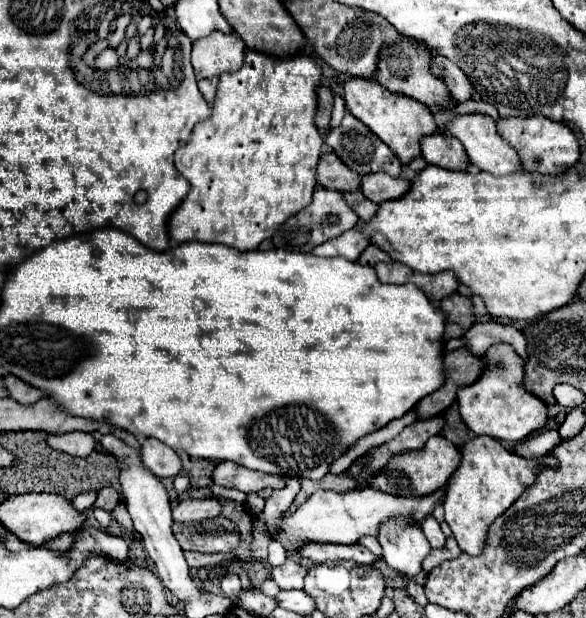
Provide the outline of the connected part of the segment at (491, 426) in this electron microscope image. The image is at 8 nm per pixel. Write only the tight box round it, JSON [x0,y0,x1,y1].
[458,344,546,442]

